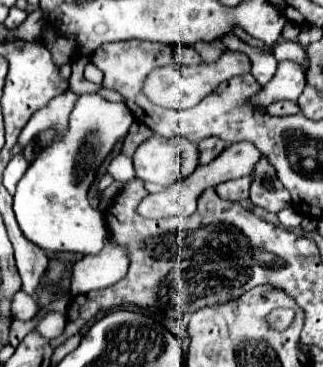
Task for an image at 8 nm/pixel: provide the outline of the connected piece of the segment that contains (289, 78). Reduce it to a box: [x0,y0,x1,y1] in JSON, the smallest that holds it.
[257,62,305,106]

